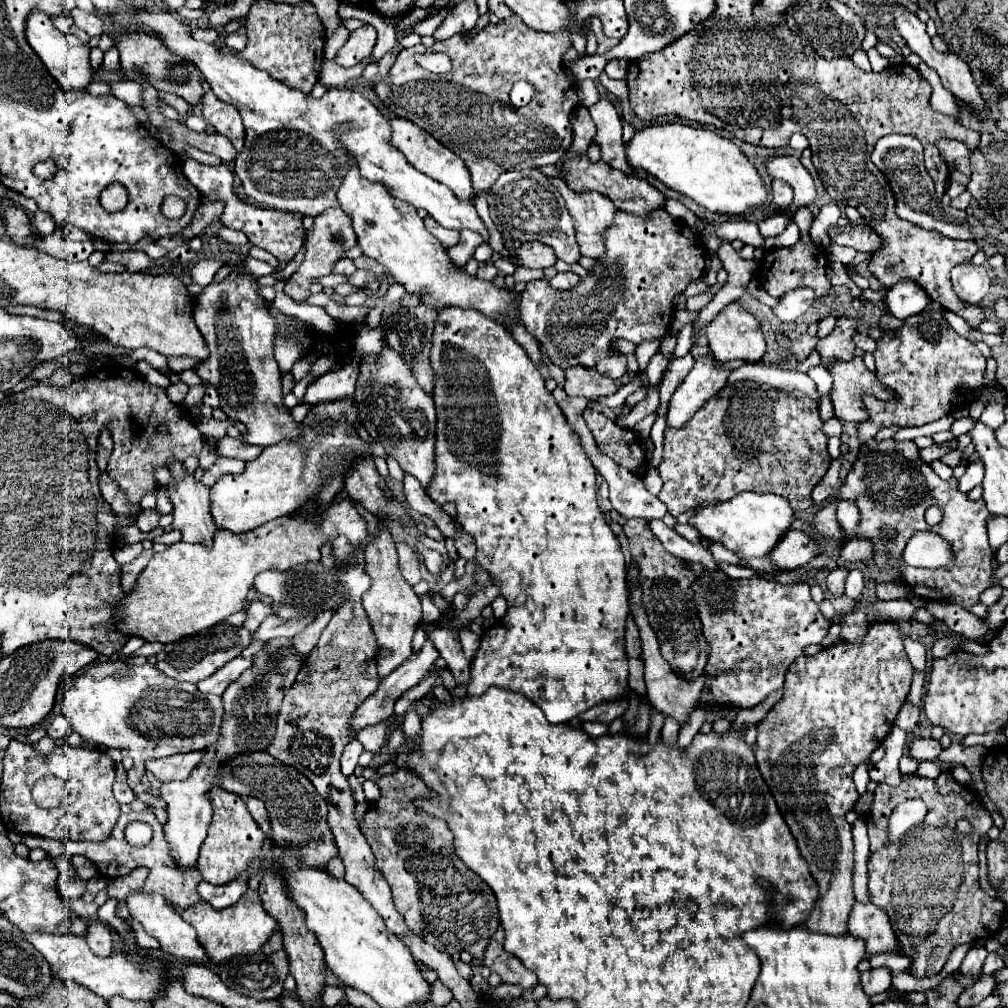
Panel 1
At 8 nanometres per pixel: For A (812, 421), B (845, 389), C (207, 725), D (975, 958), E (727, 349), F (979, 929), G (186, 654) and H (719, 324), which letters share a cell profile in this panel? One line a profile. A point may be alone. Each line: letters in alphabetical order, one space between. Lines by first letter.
A
B
C
D
E H
F
G

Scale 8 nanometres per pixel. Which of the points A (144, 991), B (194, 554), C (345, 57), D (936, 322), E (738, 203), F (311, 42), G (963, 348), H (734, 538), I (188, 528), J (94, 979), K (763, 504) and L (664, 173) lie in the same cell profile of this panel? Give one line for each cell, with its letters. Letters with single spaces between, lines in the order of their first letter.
A J
B
C
D G
E L
F
H K
I

